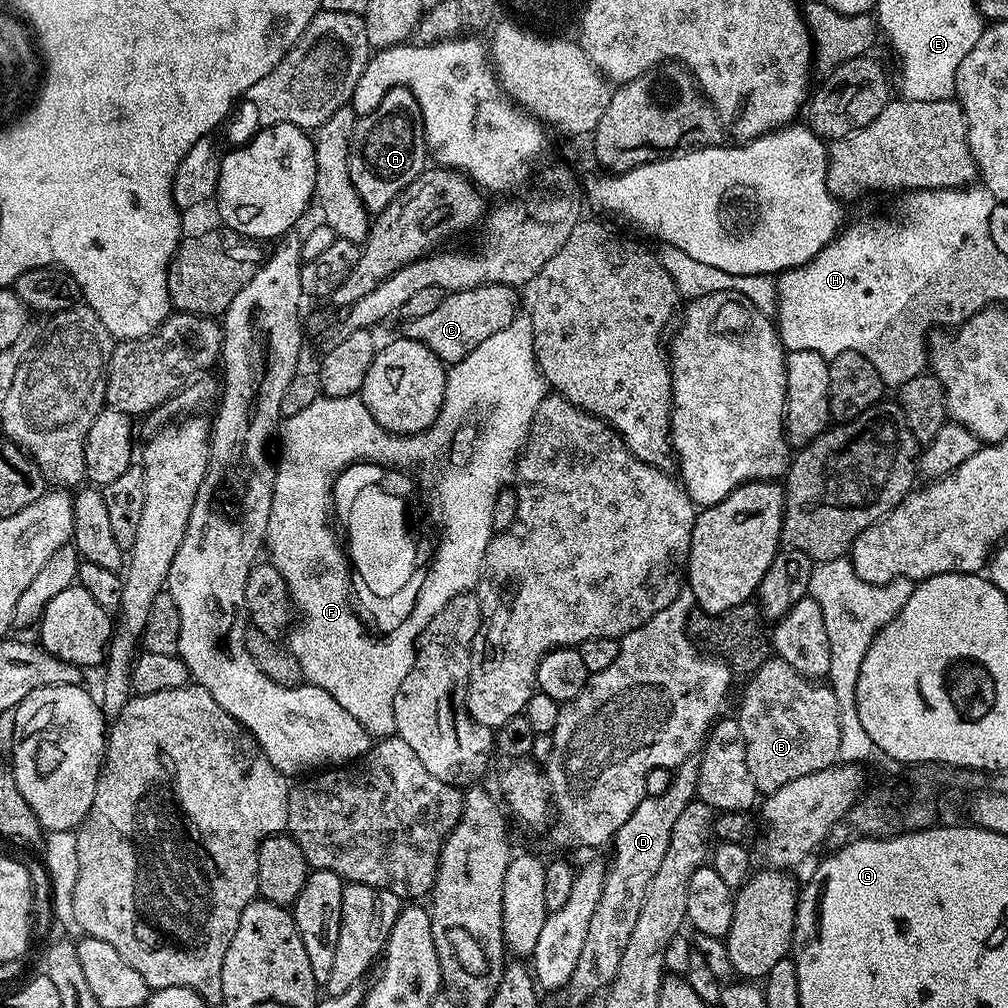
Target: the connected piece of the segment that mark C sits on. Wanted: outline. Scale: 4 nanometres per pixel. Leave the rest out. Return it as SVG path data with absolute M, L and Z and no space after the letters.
M483 284L470 290L449 292L438 310L423 318L403 321L403 339L422 342L430 350L434 350L436 357L443 360L445 365L454 365L466 358L466 354L470 354L474 346L482 346L482 342L486 342L490 334L498 334L498 330L510 326L510 322L516 320L521 311L520 296L516 292L519 291L511 284Z

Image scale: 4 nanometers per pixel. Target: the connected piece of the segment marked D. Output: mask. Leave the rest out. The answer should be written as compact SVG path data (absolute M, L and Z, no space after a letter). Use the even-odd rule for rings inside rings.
M699 759L682 762L671 773L666 790L657 796L645 795L644 800L638 802L634 814L630 814L630 818L626 818L626 822L622 822L617 830L610 845L612 861L606 864L602 898L598 902L598 910L594 910L594 918L590 918L590 930L586 930L586 946L582 946L578 966L574 966L574 974L566 985L570 1003L584 1004L588 996L595 992L603 993L618 974L622 950L626 950L626 942L630 942L630 933L638 923L642 902L646 902L646 890L650 890L654 873L670 846L674 822L678 822L678 814L682 814L685 806L697 799L699 769Z

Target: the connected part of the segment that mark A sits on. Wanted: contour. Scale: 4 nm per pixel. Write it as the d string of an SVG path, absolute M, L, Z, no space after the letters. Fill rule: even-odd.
M396 88L393 92L388 92L382 102L370 114L359 117L354 130L354 138L350 146L350 182L354 182L354 190L358 190L358 198L369 210L375 214L386 210L394 198L398 198L400 192L404 192L413 184L426 170L426 163L430 153L428 145L424 139L424 119L418 98L409 88Z

